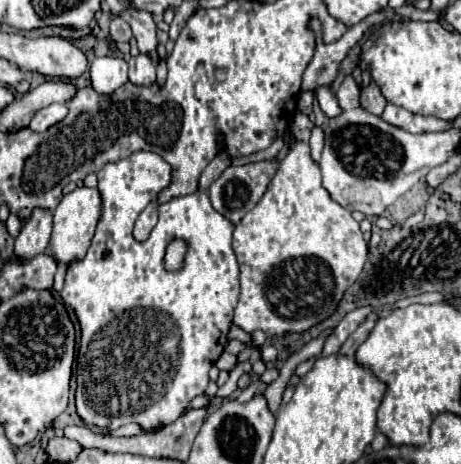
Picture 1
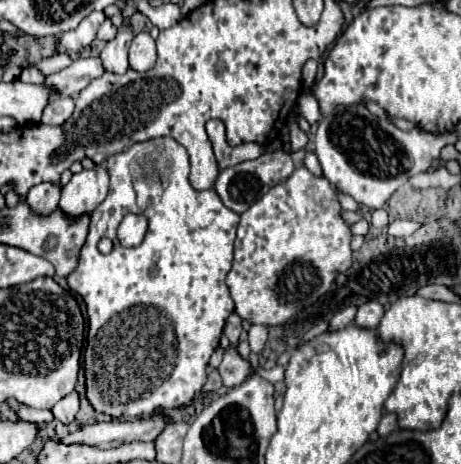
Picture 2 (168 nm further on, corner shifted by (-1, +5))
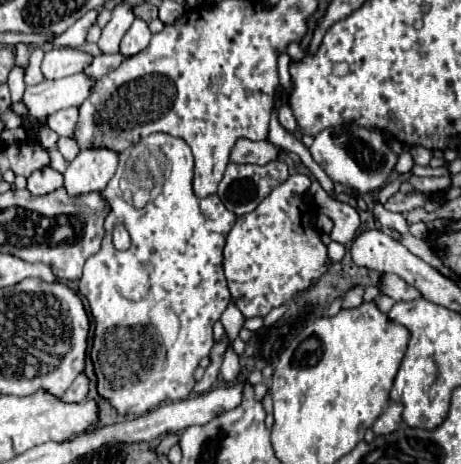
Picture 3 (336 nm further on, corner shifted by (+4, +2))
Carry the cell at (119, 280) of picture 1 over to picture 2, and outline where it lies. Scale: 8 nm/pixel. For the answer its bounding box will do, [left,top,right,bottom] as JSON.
[68,138,238,418]

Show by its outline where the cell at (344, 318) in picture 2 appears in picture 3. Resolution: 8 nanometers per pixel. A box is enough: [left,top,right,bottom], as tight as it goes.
[343,287,363,309]

